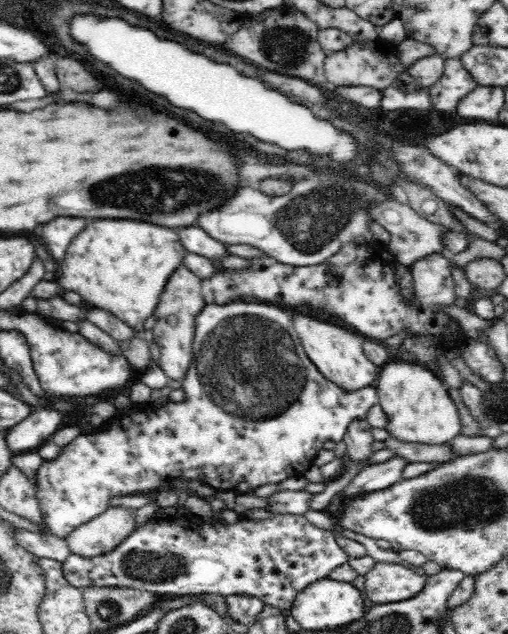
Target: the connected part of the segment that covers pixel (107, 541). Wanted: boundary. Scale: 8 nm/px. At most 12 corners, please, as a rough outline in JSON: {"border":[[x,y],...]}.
{"border":[[110,506],[65,537],[70,552],[96,557],[135,530],[135,511]]}

